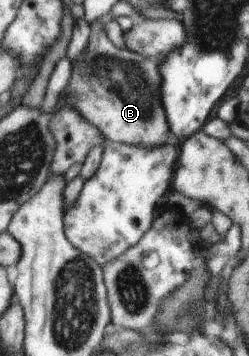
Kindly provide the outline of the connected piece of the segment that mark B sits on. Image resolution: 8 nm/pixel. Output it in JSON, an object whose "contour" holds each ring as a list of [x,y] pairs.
{"contour":[[[103,21],[90,24],[87,58],[83,62],[73,60],[71,88],[59,96],[56,107],[76,107],[85,120],[99,128],[107,142],[161,149],[171,142],[173,134],[163,104],[162,64],[166,56],[144,57],[120,49],[107,38]]]}

